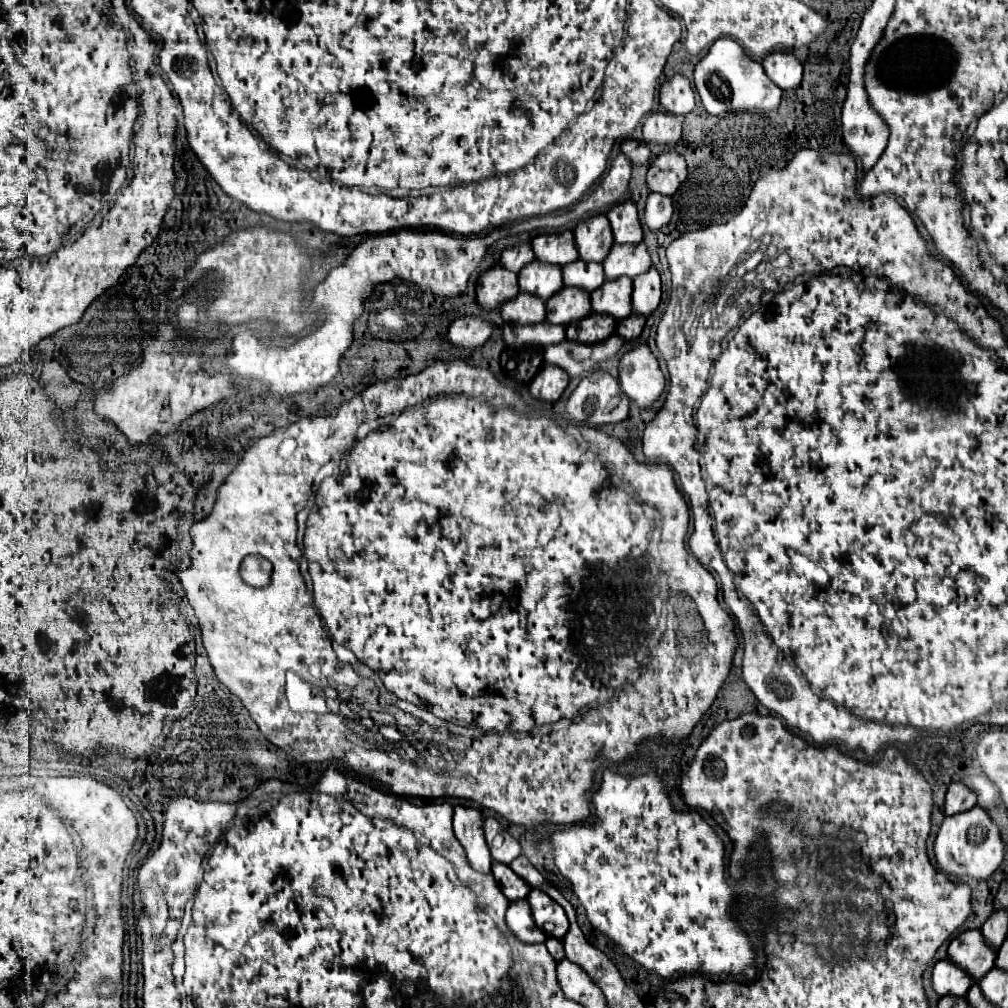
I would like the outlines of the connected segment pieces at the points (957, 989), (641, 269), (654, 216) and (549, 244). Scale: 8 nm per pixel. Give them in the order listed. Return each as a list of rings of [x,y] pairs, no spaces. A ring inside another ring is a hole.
[[[944,958],[934,966],[932,972],[932,986],[936,990],[938,996],[946,996],[946,994],[954,994],[954,996],[964,996],[966,990],[972,986],[974,982],[970,982],[970,978],[966,978],[966,974],[962,974],[962,970],[958,970],[958,966],[950,966],[950,960]]]
[[[640,242],[638,246],[614,244],[602,264],[604,264],[606,280],[616,280],[620,276],[634,278],[638,274],[644,274],[652,266],[652,260],[644,242]]]
[[[648,194],[646,200],[646,210],[644,210],[644,218],[646,218],[646,226],[656,232],[662,226],[666,226],[672,218],[672,198],[666,194]]]
[[[570,230],[560,234],[542,234],[532,240],[532,248],[538,260],[564,266],[578,260],[578,250],[574,246],[574,236]]]

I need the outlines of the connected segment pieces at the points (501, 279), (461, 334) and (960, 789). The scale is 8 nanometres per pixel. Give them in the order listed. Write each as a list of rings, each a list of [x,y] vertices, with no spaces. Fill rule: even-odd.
[[[496,262],[490,270],[486,270],[478,278],[478,286],[476,286],[478,302],[484,308],[500,306],[502,302],[514,298],[518,292],[520,290],[518,290],[516,274],[510,274],[510,270],[500,266],[500,262]]]
[[[462,316],[450,324],[448,338],[464,348],[482,346],[492,334],[492,322],[482,316]]]
[[[952,782],[948,786],[946,792],[946,814],[958,814],[958,812],[966,812],[970,808],[976,806],[976,792],[970,790],[966,784],[962,782]]]

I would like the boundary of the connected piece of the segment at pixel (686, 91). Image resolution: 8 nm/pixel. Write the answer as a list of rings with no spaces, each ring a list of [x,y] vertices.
[[[674,74],[660,86],[660,104],[666,108],[666,112],[674,116],[684,116],[694,110],[694,90],[690,86],[690,80],[682,74]]]

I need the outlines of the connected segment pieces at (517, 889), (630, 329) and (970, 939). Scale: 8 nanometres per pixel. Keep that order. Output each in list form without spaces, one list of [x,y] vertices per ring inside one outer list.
[[[492,862],[492,874],[494,874],[502,894],[508,900],[520,900],[520,898],[528,896],[530,884],[522,882],[522,878],[518,878],[518,874],[514,874],[514,870],[510,870],[510,866],[502,866],[500,862]]]
[[[630,314],[630,318],[624,318],[622,322],[618,322],[616,334],[622,336],[624,340],[638,338],[644,328],[644,322],[646,322],[646,318],[642,318],[642,314]]]
[[[966,930],[952,938],[948,946],[948,958],[966,970],[970,976],[980,980],[988,970],[994,968],[996,950],[982,938],[980,930]]]

